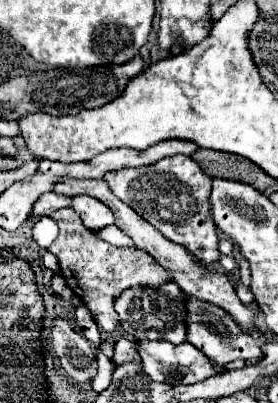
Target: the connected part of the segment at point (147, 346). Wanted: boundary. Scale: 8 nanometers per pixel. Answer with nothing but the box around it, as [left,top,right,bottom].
[140,340,216,384]

